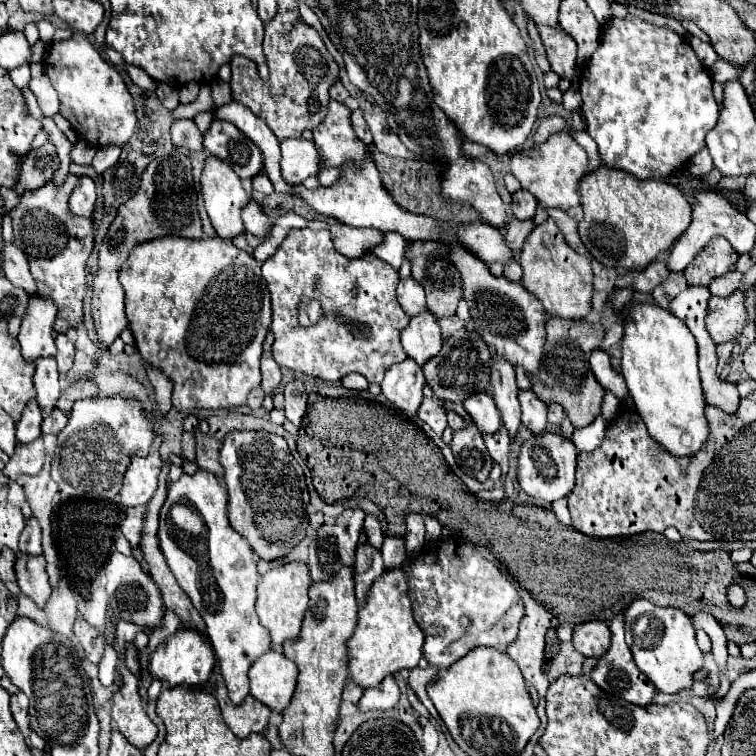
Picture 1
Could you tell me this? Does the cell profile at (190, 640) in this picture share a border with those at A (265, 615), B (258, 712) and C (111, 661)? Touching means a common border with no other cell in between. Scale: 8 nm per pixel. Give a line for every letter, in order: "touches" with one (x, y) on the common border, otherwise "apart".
A: apart
B: touches (212, 668)
C: apart

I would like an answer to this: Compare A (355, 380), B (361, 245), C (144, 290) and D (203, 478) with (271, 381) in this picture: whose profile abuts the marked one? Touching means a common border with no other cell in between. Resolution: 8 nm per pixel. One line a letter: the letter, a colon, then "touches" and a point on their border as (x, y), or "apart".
A: apart
B: apart
C: touches (260, 358)
D: apart

